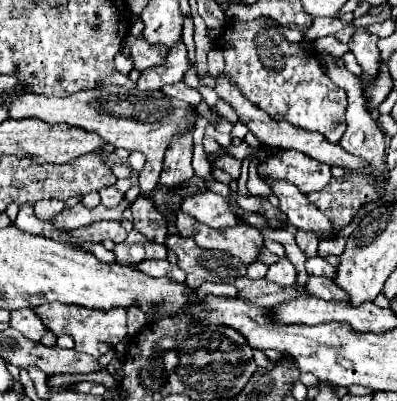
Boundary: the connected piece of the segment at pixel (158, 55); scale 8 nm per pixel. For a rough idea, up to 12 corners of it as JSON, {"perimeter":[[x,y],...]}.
{"perimeter":[[138,38],[132,46],[141,72],[166,62],[169,49]]}

